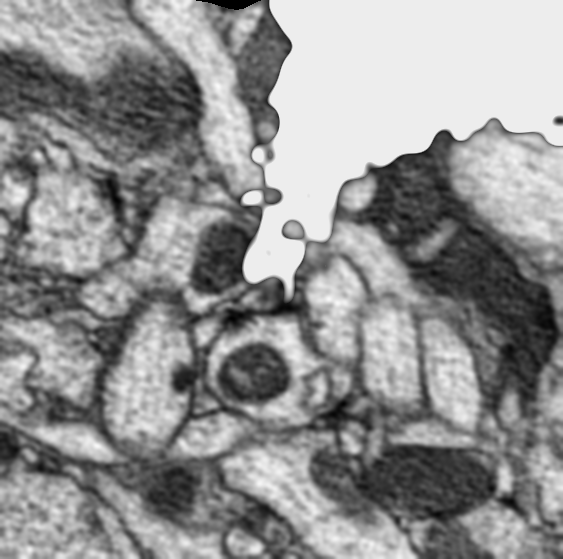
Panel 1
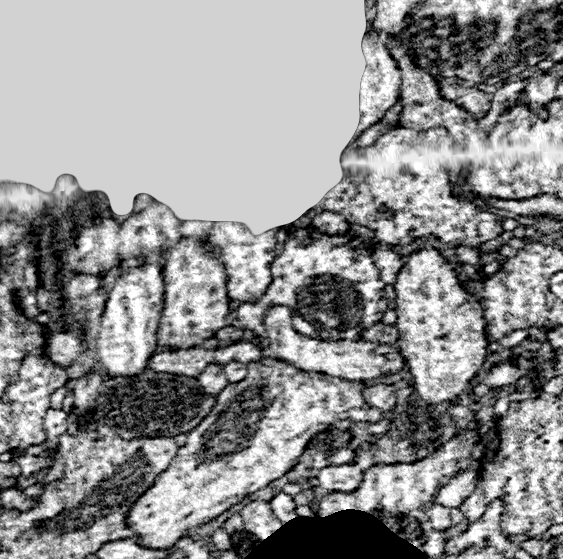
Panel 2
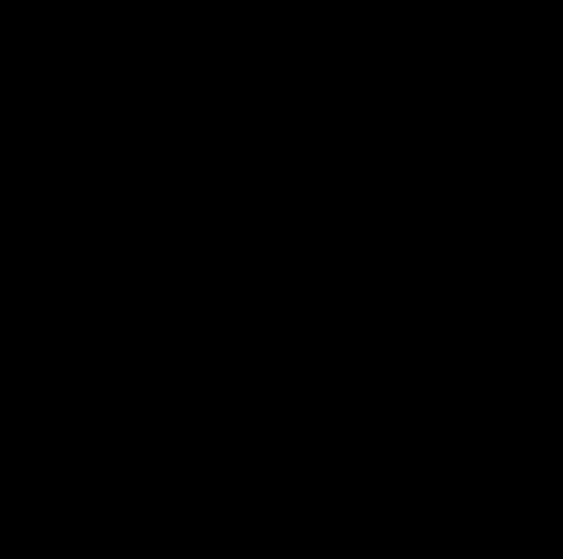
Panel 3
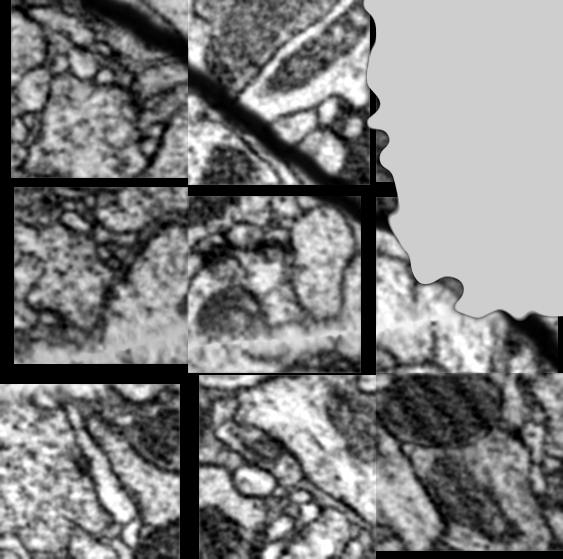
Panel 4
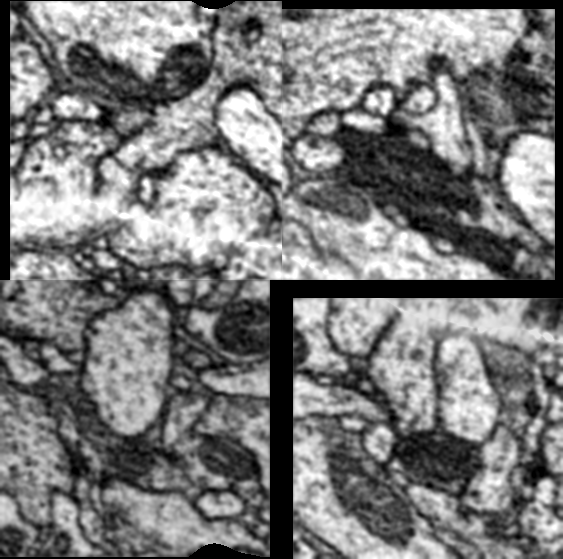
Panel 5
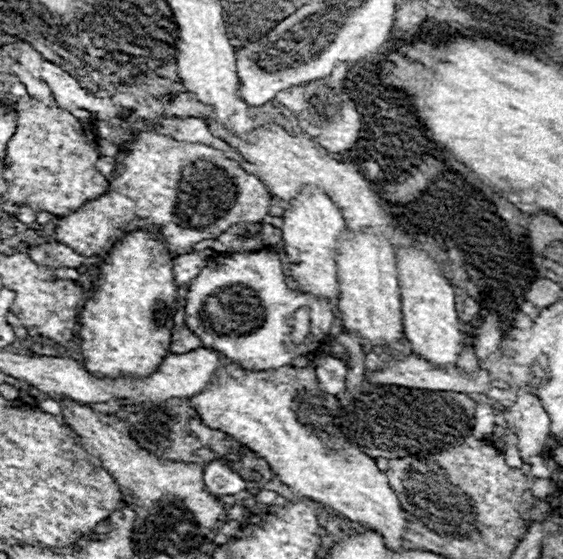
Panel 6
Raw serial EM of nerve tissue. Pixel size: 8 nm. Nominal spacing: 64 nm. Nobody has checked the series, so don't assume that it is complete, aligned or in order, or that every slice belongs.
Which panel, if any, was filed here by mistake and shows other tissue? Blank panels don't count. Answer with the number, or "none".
none

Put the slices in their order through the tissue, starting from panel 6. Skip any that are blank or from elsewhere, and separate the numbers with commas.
6, 1, 4, 2, 5

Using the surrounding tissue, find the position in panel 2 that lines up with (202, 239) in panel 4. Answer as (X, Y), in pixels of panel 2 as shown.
(371, 231)

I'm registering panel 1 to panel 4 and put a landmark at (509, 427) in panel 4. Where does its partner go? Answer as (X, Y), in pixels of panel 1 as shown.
(502, 497)

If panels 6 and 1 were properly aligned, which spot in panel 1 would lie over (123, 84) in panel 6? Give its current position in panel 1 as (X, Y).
(142, 147)

